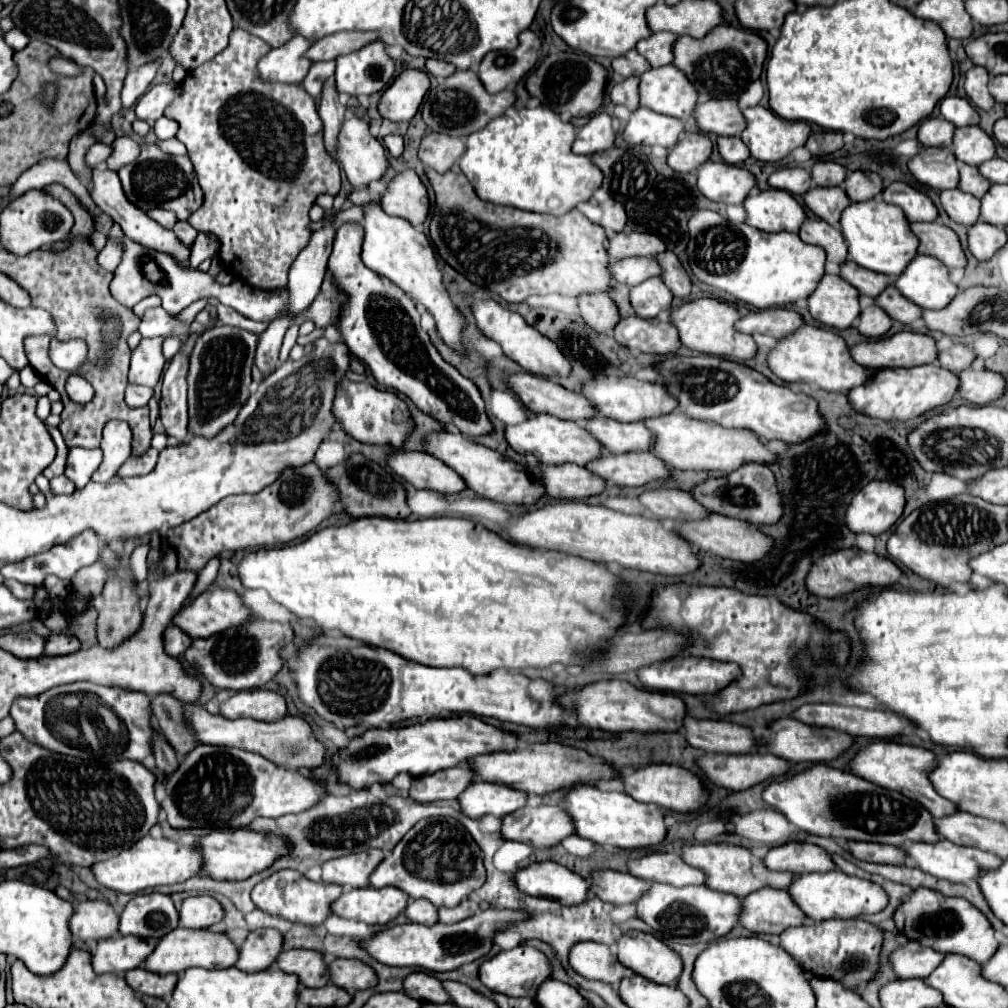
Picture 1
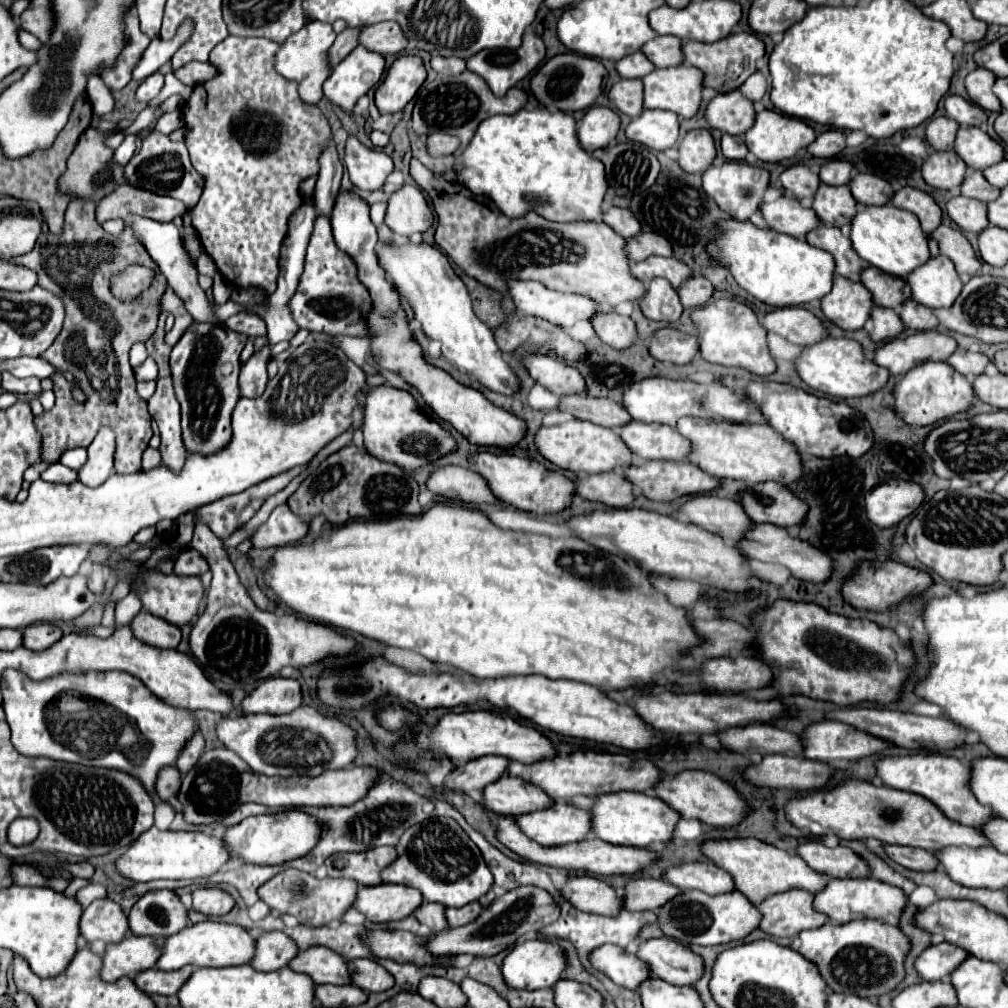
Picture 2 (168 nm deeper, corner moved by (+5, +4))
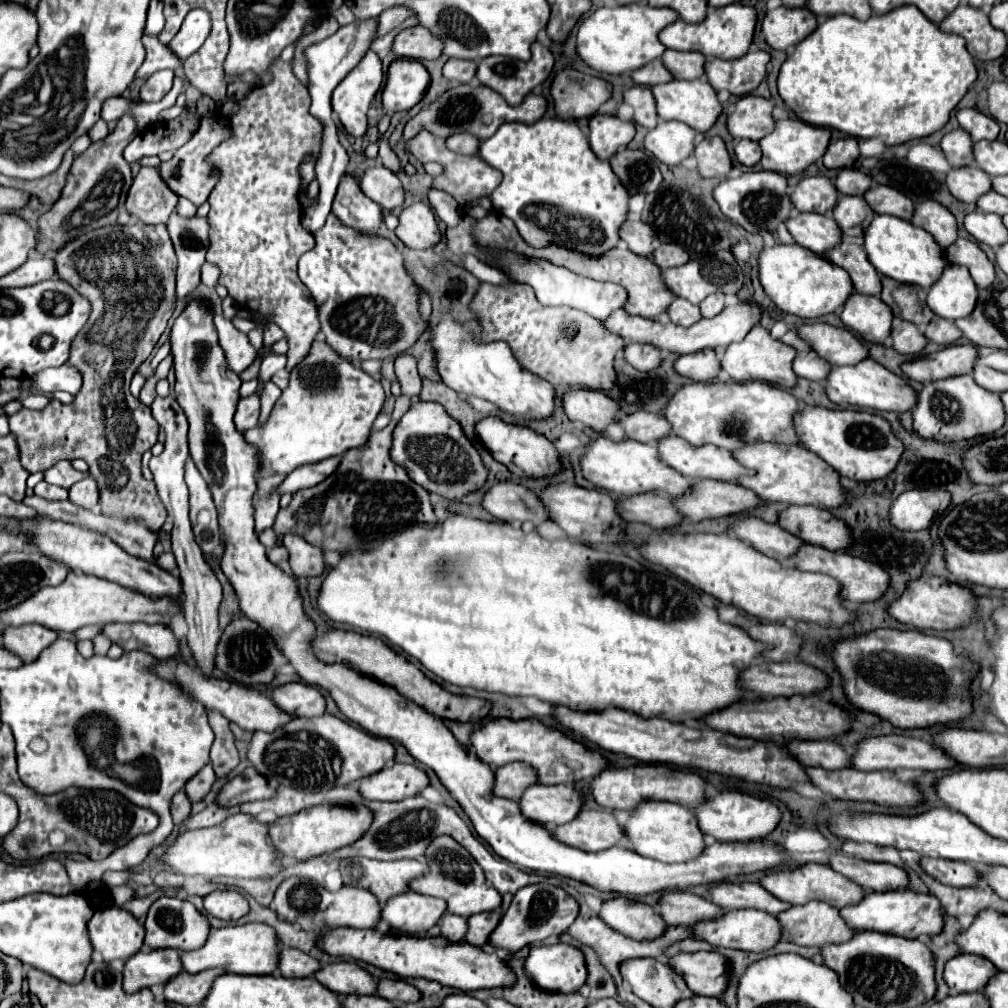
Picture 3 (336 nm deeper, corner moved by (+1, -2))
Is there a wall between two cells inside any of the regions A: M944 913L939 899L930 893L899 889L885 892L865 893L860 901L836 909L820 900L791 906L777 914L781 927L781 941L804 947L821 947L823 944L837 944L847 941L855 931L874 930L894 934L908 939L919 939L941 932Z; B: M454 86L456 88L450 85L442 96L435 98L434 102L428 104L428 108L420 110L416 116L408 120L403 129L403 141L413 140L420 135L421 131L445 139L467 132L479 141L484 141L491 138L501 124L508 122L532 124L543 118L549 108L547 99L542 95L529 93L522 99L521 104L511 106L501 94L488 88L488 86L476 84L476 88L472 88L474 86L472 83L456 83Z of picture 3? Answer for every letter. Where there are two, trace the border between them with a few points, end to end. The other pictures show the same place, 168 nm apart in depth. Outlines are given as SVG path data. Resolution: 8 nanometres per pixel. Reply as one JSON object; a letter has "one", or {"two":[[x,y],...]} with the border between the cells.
{"A":{"two":[[839,909],[839,916],[855,930]]},"B":"one"}

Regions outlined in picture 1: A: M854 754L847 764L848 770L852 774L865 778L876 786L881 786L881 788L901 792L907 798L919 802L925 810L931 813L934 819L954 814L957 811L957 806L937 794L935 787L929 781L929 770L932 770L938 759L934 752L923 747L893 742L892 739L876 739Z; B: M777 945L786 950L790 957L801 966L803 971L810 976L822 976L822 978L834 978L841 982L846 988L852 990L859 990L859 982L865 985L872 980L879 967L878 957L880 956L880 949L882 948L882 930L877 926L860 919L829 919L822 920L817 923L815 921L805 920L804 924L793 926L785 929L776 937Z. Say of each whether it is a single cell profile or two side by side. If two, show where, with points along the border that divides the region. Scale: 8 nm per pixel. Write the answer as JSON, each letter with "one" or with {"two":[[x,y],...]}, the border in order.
{"A":"one","B":"one"}

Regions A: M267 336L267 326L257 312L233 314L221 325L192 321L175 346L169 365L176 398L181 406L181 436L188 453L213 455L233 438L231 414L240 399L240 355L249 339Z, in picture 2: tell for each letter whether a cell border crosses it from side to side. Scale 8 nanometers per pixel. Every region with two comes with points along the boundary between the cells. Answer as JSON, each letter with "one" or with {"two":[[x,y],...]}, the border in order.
{"A":{"two":[[221,324],[242,333],[248,339]]}}

